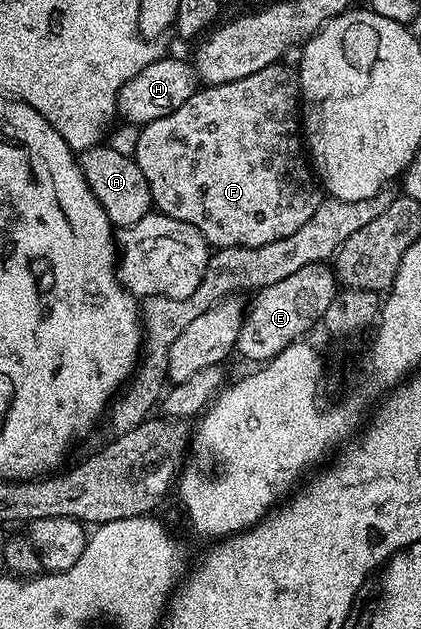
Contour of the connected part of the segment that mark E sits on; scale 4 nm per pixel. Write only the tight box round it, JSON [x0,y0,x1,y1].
[235,263,337,365]

